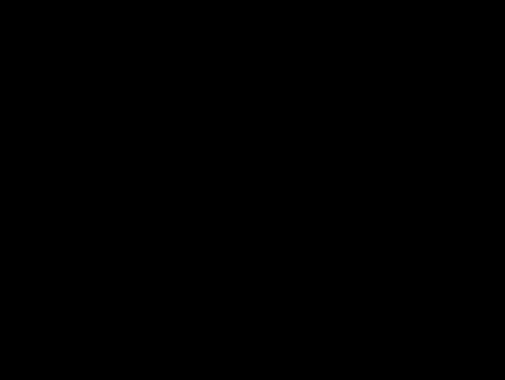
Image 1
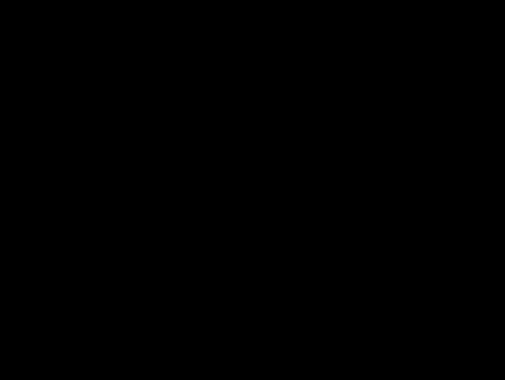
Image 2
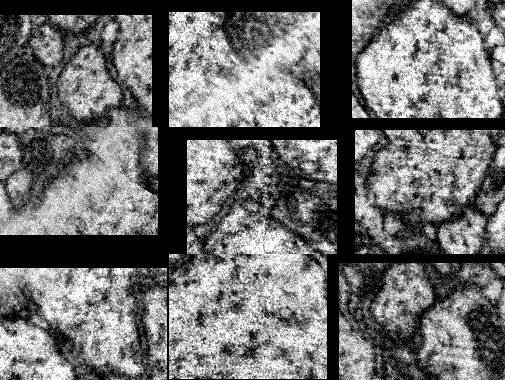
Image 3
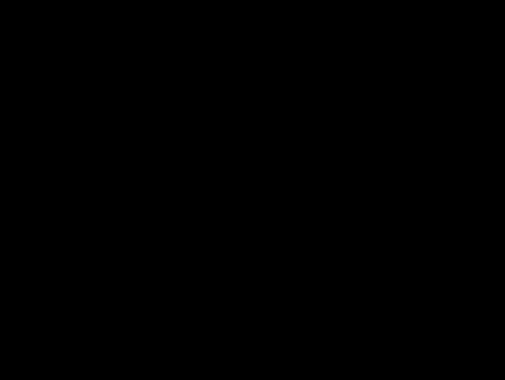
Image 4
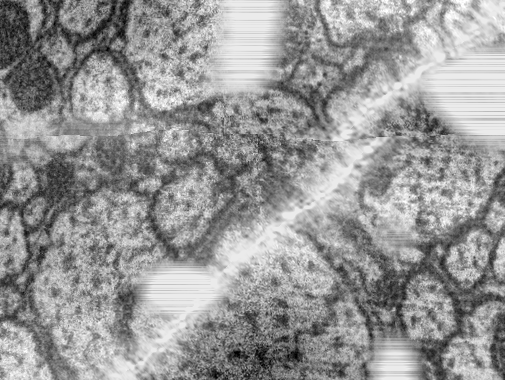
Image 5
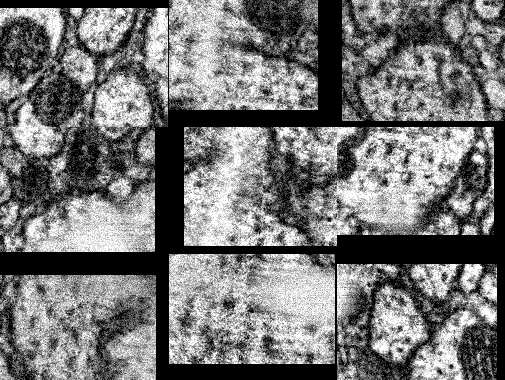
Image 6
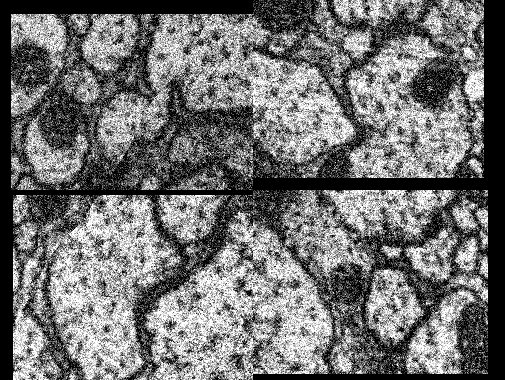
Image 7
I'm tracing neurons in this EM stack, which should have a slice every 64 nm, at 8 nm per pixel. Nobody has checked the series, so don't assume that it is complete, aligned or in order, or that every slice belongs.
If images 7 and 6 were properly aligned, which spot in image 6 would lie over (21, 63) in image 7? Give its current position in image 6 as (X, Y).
(16, 50)

